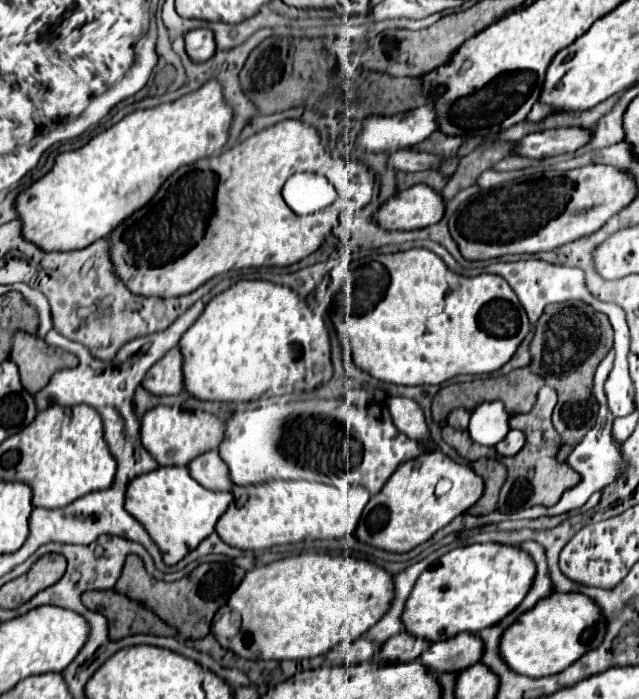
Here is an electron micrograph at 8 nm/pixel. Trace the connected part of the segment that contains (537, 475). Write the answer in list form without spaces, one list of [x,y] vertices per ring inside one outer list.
[[[541,388],[535,408],[527,414],[515,414],[509,420],[511,428],[519,428],[525,434],[525,446],[521,448],[521,452],[515,454],[515,460],[509,458],[509,464],[505,464],[509,474],[507,474],[507,480],[505,480],[505,484],[501,488],[501,496],[499,496],[499,510],[505,514],[509,514],[513,510],[535,506],[535,504],[553,506],[553,504],[557,504],[557,500],[563,496],[565,490],[569,490],[581,482],[581,476],[577,472],[573,472],[573,468],[569,468],[569,464],[557,460],[557,452],[561,448],[561,436],[557,436],[557,430],[551,424],[551,412],[553,412],[555,404],[557,404],[555,390]]]

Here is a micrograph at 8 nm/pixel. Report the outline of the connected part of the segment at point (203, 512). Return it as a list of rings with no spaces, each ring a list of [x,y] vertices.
[[[161,466],[153,472],[141,474],[127,486],[125,494],[127,512],[145,526],[153,542],[159,544],[163,560],[169,566],[175,566],[215,532],[217,520],[225,514],[231,502],[231,492],[213,492],[203,488],[191,478],[187,466]]]

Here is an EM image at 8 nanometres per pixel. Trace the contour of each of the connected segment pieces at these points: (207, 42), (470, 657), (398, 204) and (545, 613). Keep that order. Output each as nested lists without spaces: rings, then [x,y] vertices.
[[[209,28],[191,30],[185,36],[185,52],[195,62],[205,62],[215,54],[215,36]]]
[[[461,632],[449,640],[431,644],[429,650],[421,656],[421,662],[433,672],[461,672],[477,662],[481,662],[481,638]]]
[[[417,184],[383,204],[375,218],[387,230],[415,230],[437,224],[443,220],[443,216],[443,196],[427,184]]]
[[[581,592],[559,594],[539,600],[529,612],[521,614],[501,636],[501,656],[507,666],[531,678],[543,678],[563,672],[589,650],[601,646],[607,632],[605,616],[601,608]]]

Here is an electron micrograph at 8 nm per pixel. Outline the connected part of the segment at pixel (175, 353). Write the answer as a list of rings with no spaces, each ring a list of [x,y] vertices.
[[[179,348],[169,350],[145,376],[143,386],[153,394],[181,394],[183,392],[183,354]]]

